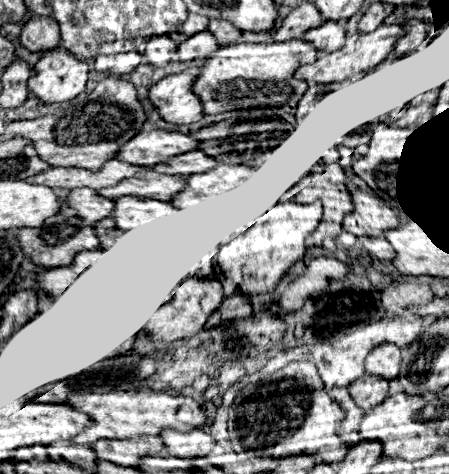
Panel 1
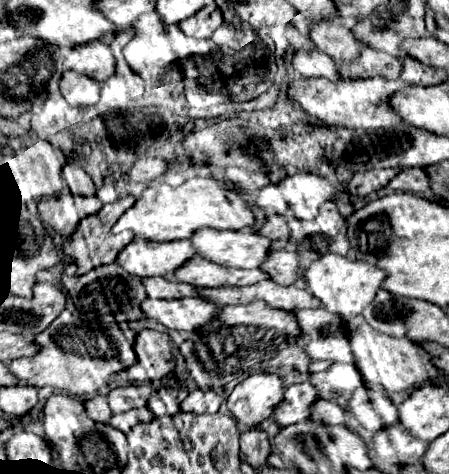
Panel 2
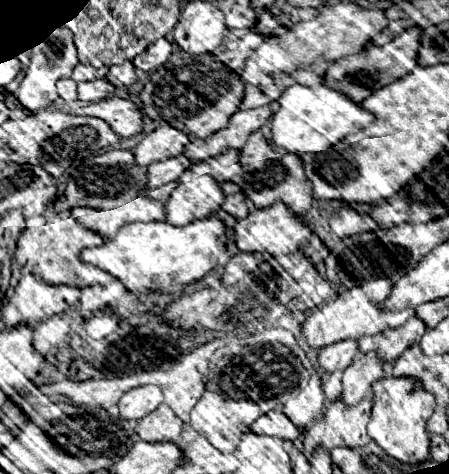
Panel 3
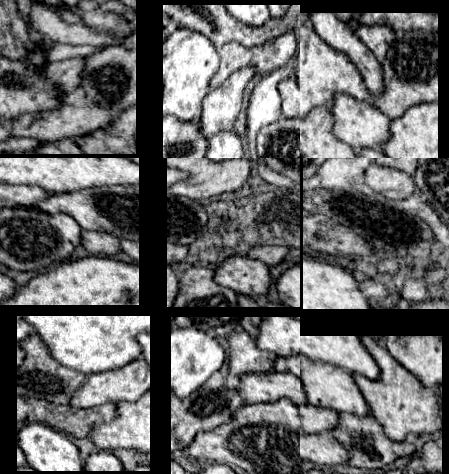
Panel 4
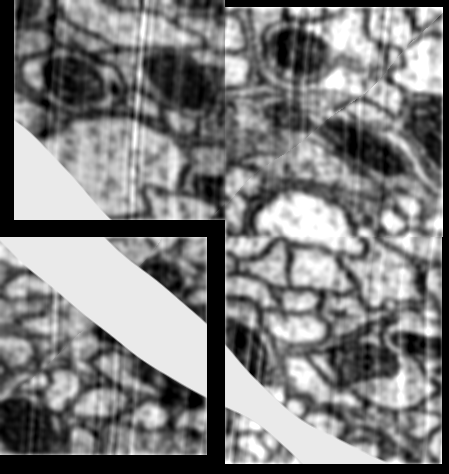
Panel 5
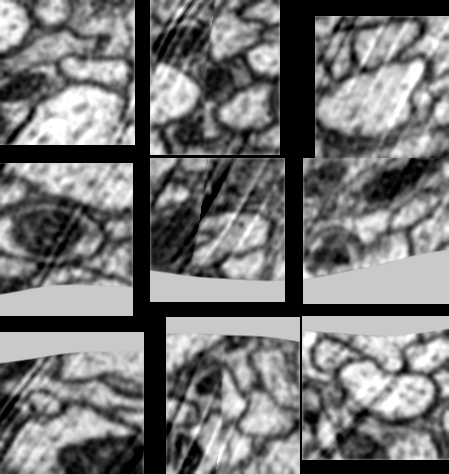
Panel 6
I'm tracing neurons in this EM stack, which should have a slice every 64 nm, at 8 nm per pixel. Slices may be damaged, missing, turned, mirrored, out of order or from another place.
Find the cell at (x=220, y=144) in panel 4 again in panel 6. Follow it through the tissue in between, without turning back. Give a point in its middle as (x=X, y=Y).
(x=243, y=267)

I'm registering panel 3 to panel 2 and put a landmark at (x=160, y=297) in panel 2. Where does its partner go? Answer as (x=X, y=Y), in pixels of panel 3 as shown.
(x=165, y=164)

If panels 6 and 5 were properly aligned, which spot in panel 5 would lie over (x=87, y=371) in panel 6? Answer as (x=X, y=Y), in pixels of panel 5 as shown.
(x=98, y=9)

